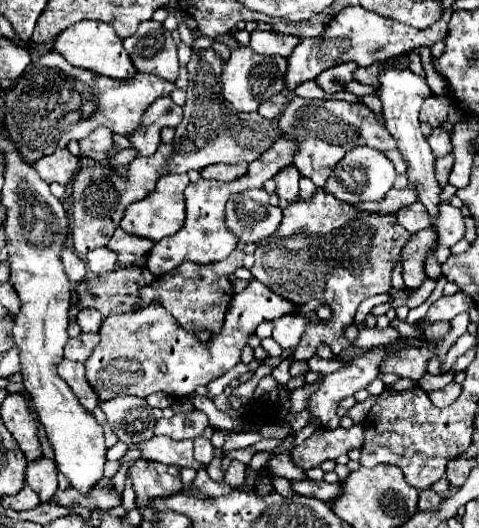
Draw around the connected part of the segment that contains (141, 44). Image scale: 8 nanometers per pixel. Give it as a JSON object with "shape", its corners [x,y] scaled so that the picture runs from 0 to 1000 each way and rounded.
{"shape":[[[319,36],[294,44],[286,63],[257,78],[257,89],[290,138],[319,138],[344,153],[370,150],[370,85],[357,59],[349,59],[336,44]]]}

